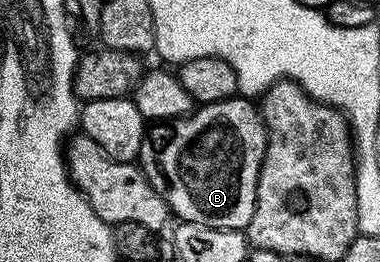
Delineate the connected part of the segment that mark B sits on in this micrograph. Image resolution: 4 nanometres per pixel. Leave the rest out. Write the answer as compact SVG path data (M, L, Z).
M232 98L222 100L221 102L213 102L212 104L201 104L178 120L155 122L146 129L143 141L141 142L141 150L139 151L137 163L139 167L142 168L145 178L151 183L153 188L157 190L157 194L161 194L161 198L165 198L168 209L170 209L174 215L175 212L179 215L178 219L180 221L188 220L189 222L201 222L205 226L213 226L214 228L243 230L246 229L247 224L253 218L255 203L257 202L259 167L262 166L263 160L267 157L267 125L263 123L260 109L256 107L256 105L254 108L251 104L254 103L247 98Z

